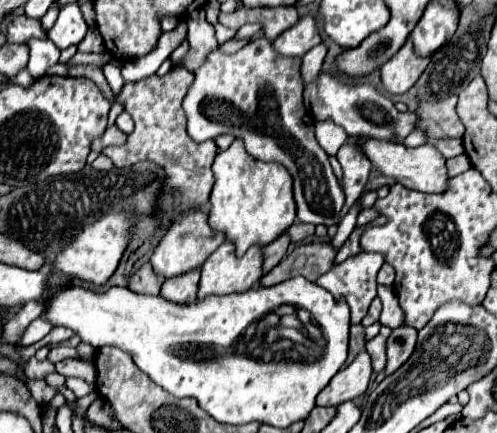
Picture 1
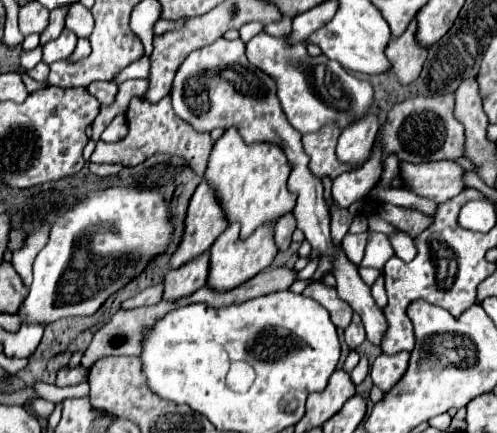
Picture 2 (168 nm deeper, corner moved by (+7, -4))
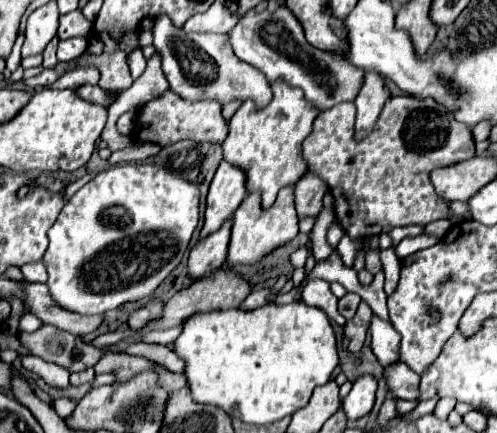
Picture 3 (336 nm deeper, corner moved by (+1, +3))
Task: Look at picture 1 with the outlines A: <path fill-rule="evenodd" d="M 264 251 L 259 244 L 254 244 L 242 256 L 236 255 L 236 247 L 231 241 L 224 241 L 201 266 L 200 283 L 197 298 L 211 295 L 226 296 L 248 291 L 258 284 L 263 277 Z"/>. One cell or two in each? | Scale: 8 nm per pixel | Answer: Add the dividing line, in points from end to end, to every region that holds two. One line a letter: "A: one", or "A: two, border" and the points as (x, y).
A: one

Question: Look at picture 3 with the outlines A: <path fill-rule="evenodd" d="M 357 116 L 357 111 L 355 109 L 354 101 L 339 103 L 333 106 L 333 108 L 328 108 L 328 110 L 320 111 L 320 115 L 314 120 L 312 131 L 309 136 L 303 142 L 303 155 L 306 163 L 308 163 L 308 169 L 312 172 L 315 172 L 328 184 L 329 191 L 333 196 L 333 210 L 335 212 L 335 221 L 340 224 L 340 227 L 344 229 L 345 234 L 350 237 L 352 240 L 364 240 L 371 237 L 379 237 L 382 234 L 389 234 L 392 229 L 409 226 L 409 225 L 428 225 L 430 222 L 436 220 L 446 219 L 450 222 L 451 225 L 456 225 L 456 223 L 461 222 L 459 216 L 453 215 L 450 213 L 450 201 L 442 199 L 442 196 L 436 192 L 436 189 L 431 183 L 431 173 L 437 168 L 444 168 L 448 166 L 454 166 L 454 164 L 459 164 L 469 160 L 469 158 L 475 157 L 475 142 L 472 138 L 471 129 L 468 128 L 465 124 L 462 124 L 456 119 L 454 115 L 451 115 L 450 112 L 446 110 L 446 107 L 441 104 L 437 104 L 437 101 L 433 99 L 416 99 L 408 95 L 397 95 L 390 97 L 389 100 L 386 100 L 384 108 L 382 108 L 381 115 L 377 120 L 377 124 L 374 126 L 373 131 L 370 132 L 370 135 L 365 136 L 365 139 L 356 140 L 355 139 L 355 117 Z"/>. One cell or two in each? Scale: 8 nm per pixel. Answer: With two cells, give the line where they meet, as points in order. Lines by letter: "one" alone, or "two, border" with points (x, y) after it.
A: one

